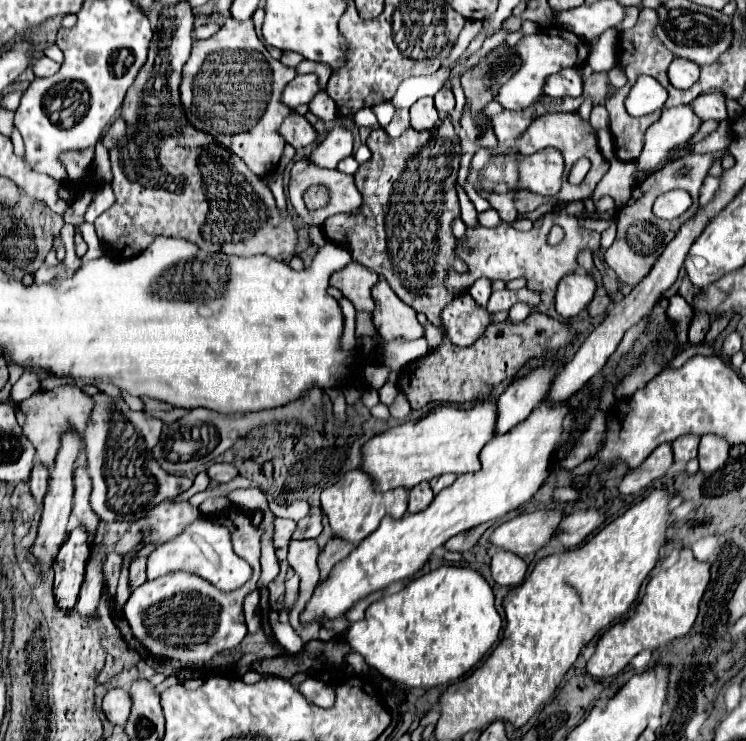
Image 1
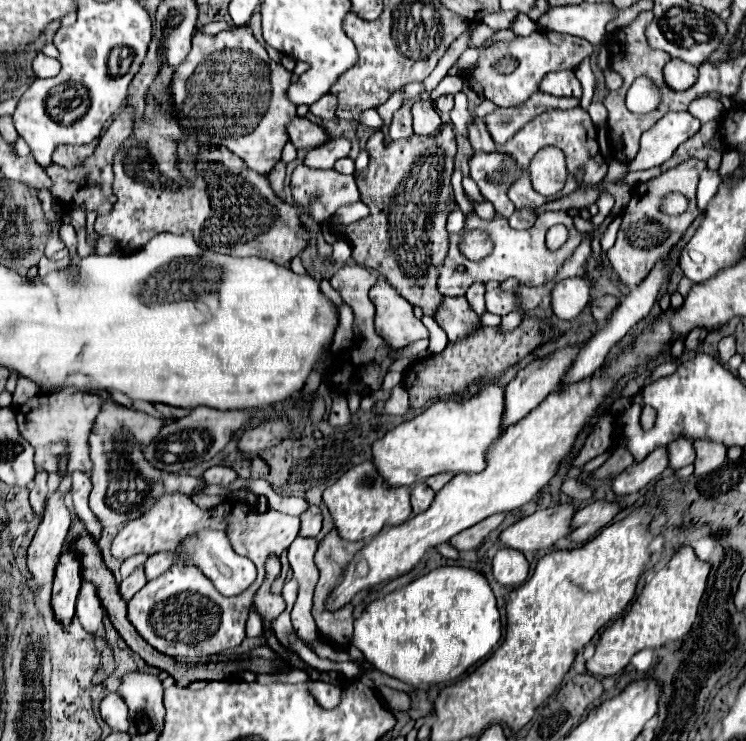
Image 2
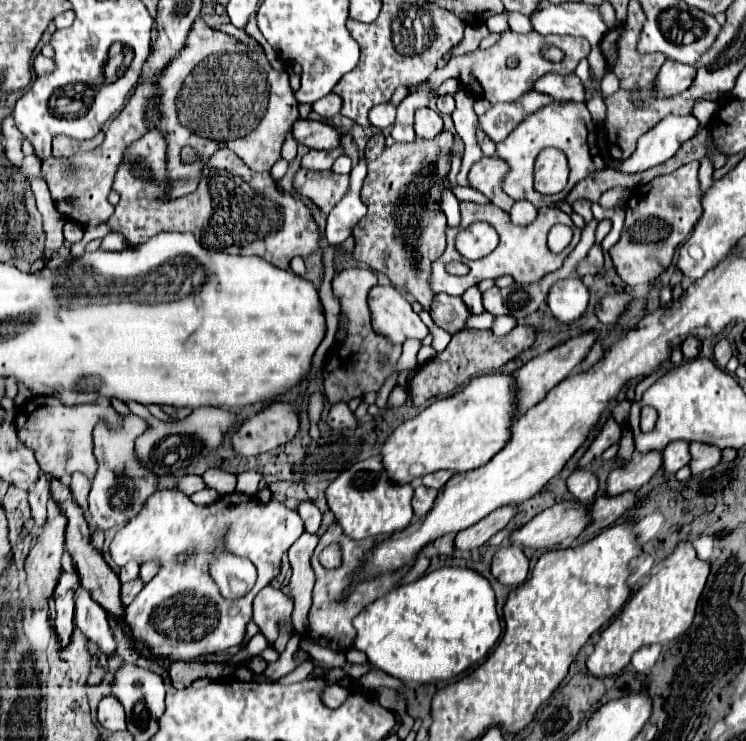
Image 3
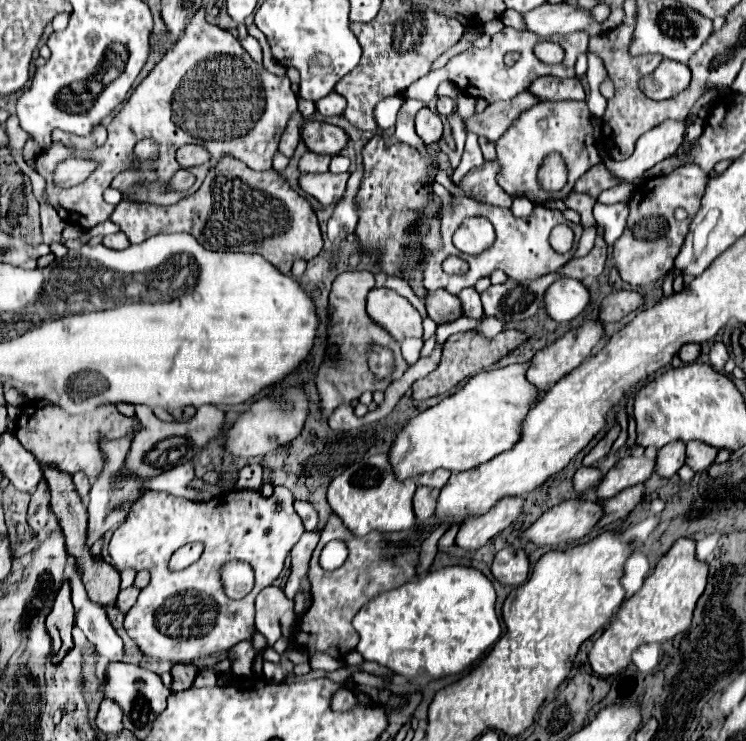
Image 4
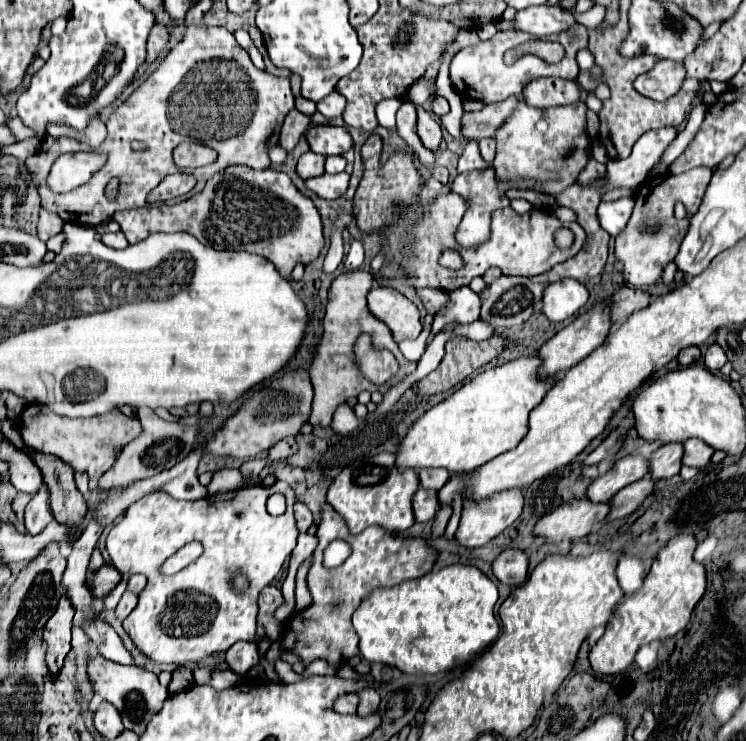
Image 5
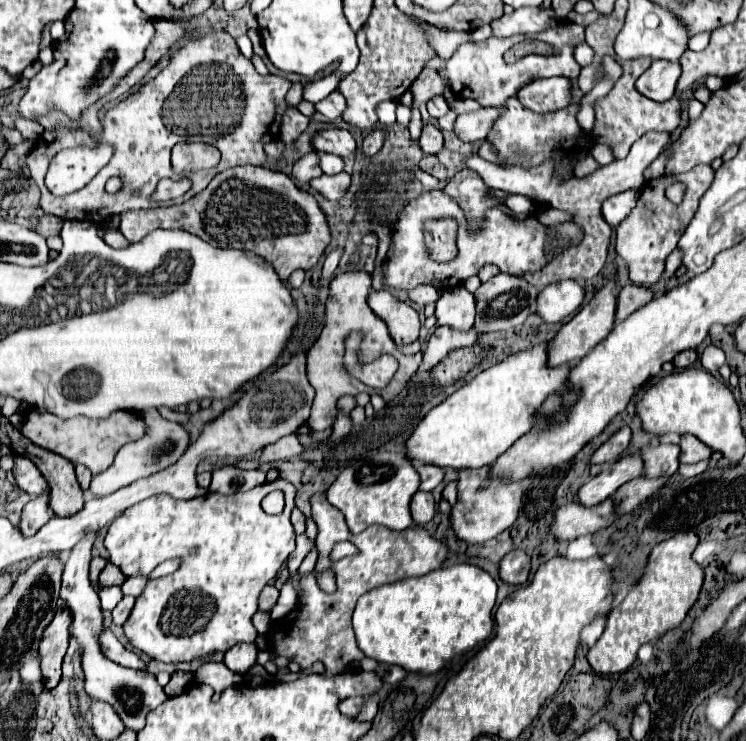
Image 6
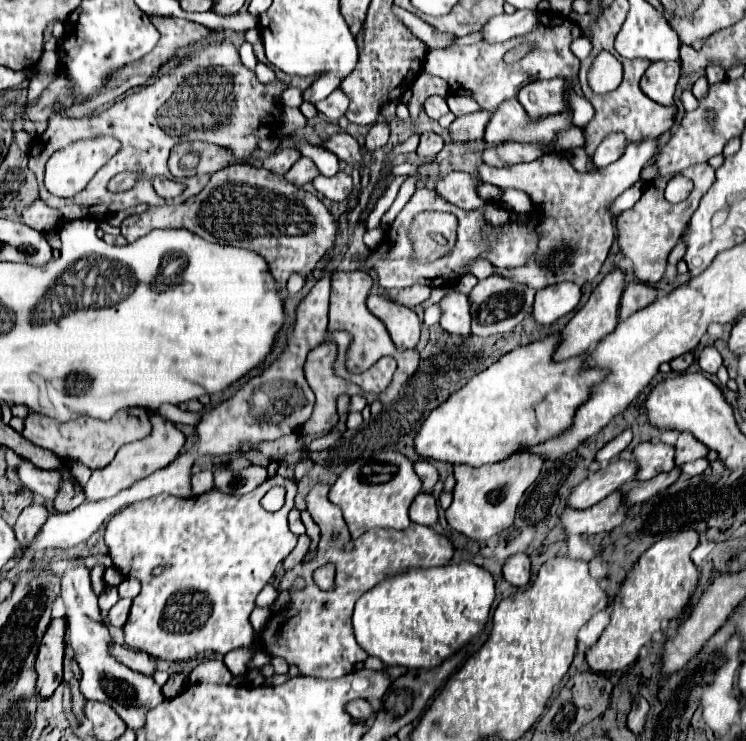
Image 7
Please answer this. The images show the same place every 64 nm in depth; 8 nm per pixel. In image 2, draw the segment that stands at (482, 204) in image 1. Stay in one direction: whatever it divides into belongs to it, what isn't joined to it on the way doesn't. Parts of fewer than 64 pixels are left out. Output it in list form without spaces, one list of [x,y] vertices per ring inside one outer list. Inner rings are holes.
[[[463,177],[462,186],[464,192],[468,194],[476,203],[480,204],[483,201],[483,196],[477,184],[470,177]]]

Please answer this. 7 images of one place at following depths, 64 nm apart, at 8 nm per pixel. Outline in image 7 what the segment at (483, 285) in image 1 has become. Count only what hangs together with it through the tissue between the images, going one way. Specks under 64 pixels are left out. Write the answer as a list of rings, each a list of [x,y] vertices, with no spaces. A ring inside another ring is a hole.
[[[452,290],[442,298],[440,306],[442,306],[440,326],[450,334],[468,336],[470,334],[470,312],[468,312],[470,304],[468,304],[468,296],[466,294],[456,294]]]

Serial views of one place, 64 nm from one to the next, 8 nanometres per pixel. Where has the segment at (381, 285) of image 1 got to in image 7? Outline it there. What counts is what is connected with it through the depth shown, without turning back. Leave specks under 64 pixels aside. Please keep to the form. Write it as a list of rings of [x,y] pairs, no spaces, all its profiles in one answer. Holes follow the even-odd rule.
[[[368,296],[368,310],[380,318],[398,350],[412,350],[420,338],[420,320],[414,310],[390,302],[386,296]]]

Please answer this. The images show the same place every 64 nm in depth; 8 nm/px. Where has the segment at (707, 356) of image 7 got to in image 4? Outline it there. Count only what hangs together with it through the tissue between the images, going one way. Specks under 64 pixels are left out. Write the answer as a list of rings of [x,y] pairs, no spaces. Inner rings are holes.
[[[716,342],[712,348],[710,348],[710,354],[708,354],[708,360],[710,360],[710,366],[714,370],[722,370],[726,360],[728,360],[728,350],[722,342]]]

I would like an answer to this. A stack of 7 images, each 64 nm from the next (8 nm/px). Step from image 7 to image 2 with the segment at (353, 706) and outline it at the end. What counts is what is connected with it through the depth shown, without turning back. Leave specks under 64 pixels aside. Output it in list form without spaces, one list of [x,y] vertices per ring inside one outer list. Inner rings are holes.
[[[310,682],[310,694],[322,708],[336,708],[342,698],[342,688],[328,682]]]

